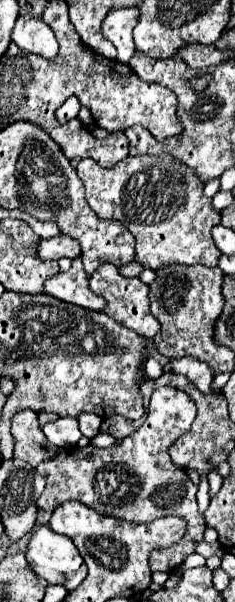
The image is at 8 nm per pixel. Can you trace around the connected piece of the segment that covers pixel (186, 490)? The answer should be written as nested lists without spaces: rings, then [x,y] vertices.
[[[156,387],[148,405],[146,421],[136,433],[122,439],[120,445],[112,445],[108,449],[92,445],[72,451],[58,449],[54,459],[48,459],[36,467],[36,471],[46,479],[46,489],[38,499],[38,507],[44,511],[54,511],[56,505],[64,501],[80,501],[102,515],[130,523],[148,523],[156,517],[184,515],[184,537],[170,549],[152,551],[150,555],[152,571],[170,573],[186,559],[186,555],[194,551],[204,533],[204,517],[198,513],[196,503],[196,487],[188,473],[174,465],[168,455],[170,445],[190,429],[194,417],[196,405],[184,391],[174,387]]]

